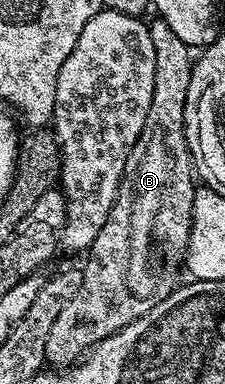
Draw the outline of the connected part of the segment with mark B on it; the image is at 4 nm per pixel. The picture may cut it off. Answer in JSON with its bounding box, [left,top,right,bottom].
[44,19,196,367]

